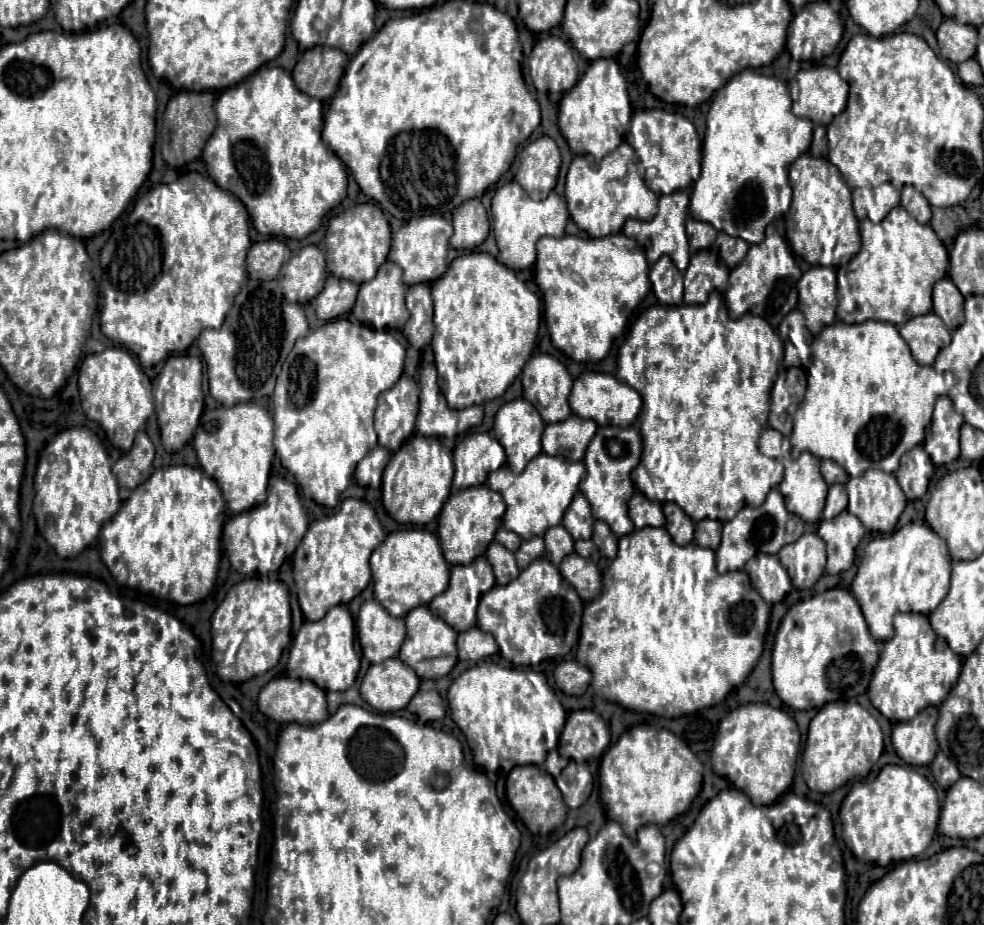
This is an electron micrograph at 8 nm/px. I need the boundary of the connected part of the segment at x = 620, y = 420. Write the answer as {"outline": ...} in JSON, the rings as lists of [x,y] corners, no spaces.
{"outline":[[[584,371],[576,377],[572,393],[568,397],[572,413],[576,413],[582,419],[592,419],[598,425],[616,425],[616,427],[628,427],[636,421],[640,407],[642,407],[642,397],[632,389],[626,387],[626,383],[618,383],[608,373],[594,373],[594,371]]]}

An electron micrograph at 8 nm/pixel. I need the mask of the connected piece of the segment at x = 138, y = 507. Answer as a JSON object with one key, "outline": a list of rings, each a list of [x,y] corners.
{"outline":[[[188,465],[156,469],[102,527],[102,561],[120,585],[142,589],[178,605],[198,603],[216,579],[224,519],[222,491],[202,469]]]}

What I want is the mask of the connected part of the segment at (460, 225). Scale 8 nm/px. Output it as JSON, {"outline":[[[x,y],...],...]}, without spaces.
{"outline":[[[470,199],[454,209],[454,235],[450,245],[454,249],[472,249],[478,247],[490,231],[490,221],[484,205],[478,199]]]}

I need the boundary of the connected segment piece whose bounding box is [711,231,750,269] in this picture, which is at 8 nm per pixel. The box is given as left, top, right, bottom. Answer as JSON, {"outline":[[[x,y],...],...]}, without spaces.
{"outline":[[[720,231],[711,248],[716,250],[719,258],[732,269],[746,257],[746,251],[750,249],[750,245],[744,239],[730,237]]]}

